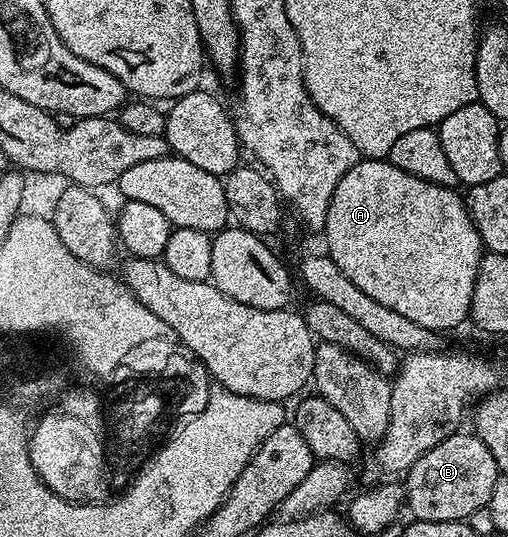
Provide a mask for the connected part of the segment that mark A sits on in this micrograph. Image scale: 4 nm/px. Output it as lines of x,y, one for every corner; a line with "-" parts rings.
362,158
338,182
334,198
330,198
330,210
322,229
328,243
326,255
374,302
398,310
398,314
410,318
410,322
418,322
418,326
437,330
456,328
469,319
482,255
480,232
468,212
465,197
458,193
456,188
414,178
414,174
398,170
387,158

